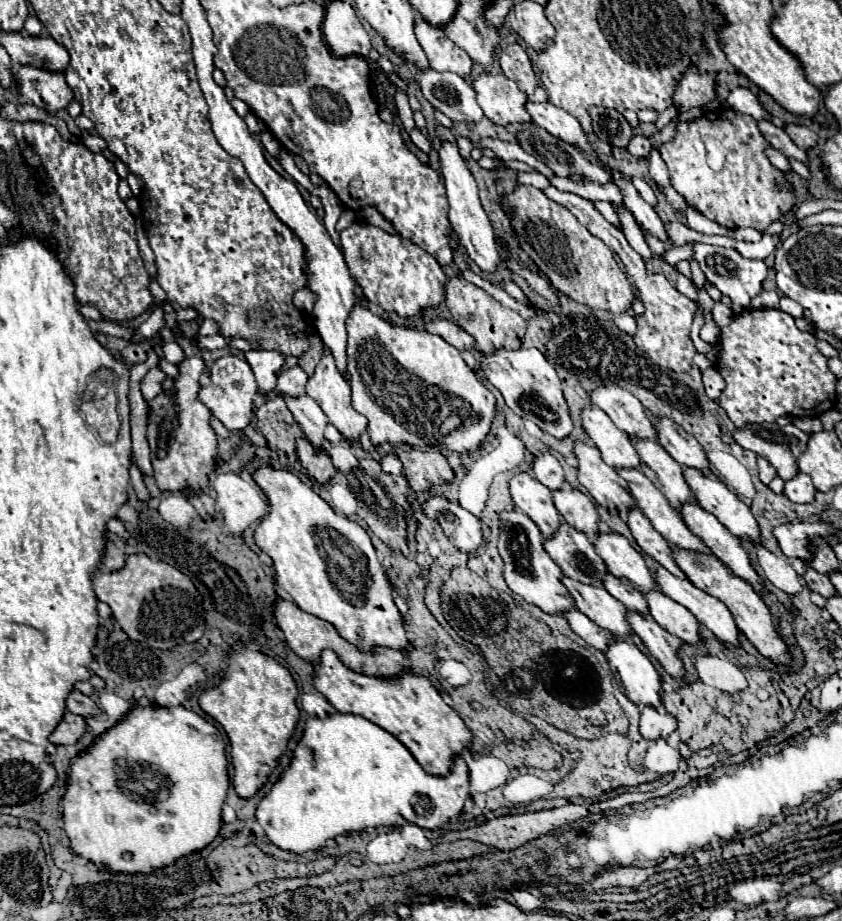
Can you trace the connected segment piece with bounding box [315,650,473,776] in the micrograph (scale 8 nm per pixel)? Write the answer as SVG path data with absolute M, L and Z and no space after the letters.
M325 650L321 654L321 664L317 666L315 688L333 704L337 712L363 716L365 720L393 734L431 776L447 776L455 756L461 756L471 748L471 730L459 718L459 714L443 702L441 694L425 676L405 672L399 680L369 678L351 672L341 664L335 652Z

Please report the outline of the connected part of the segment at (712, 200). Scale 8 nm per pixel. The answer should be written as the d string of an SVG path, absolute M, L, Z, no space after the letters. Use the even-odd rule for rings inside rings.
M725 108L723 112L711 110L697 120L681 122L673 140L665 142L659 152L669 168L673 188L689 206L729 230L749 226L763 232L771 222L789 216L797 204L789 180L765 156L767 148L769 142L763 138L755 118L733 108ZM703 136L713 136L719 142L725 142L727 156L721 170L713 170L707 164L705 144L701 140Z

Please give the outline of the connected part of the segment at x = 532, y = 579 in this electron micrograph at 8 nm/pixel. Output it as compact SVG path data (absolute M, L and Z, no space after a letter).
M511 510L501 516L501 534L499 534L499 554L505 562L505 582L519 594L525 602L535 604L547 614L565 614L575 608L575 600L569 590L563 586L563 570L547 556L543 548L543 536L537 524L523 512Z

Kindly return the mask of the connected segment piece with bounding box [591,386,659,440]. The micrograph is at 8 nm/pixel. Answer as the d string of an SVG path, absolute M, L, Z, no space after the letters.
M603 386L591 392L591 402L601 408L613 420L613 424L631 438L657 440L659 432L651 422L649 412L631 392L619 386Z

